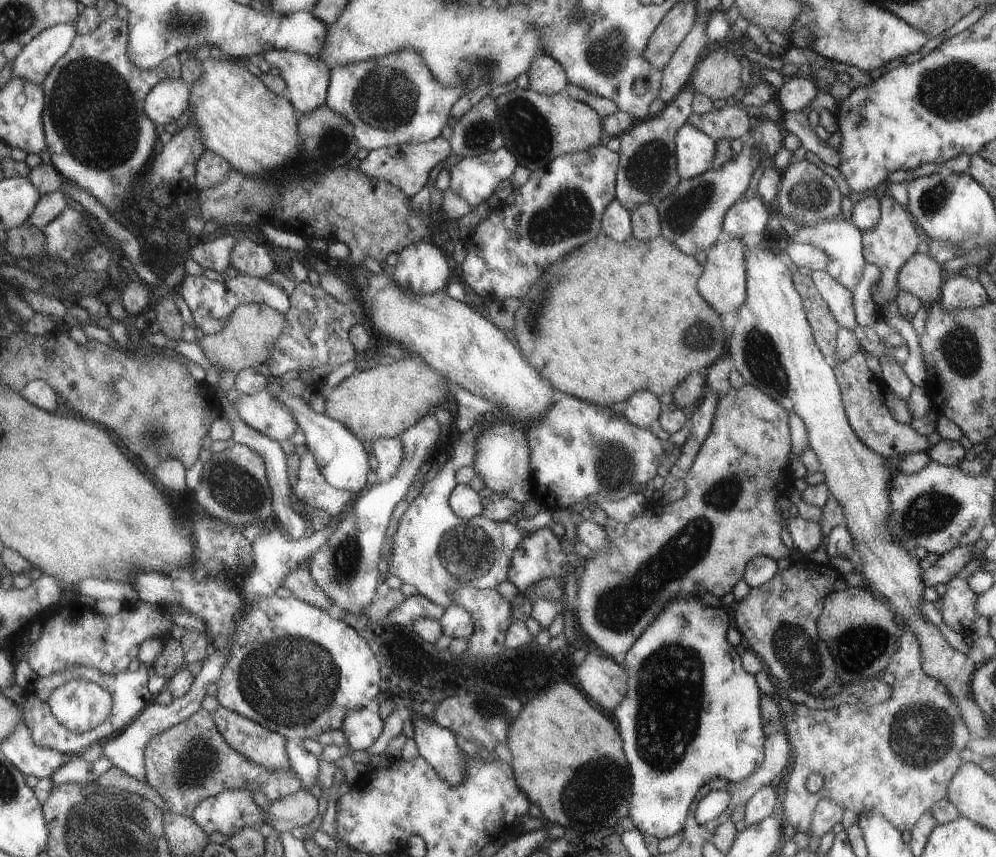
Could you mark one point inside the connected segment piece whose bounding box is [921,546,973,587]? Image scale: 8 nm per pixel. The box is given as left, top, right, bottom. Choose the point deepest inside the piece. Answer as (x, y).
(947, 565)

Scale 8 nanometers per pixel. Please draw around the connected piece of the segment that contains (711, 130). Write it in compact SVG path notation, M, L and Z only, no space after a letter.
M736 103L732 106L724 106L719 110L712 109L707 114L692 112L686 124L715 140L732 141L743 136L751 128L752 119L745 112L745 108Z

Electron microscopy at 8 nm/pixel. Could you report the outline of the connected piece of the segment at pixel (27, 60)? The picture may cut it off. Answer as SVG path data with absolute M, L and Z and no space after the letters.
M59 23L38 34L13 61L12 76L42 85L59 58L65 56L78 32L74 23Z

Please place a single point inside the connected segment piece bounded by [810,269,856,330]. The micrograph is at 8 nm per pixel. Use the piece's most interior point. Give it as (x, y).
(838, 299)

